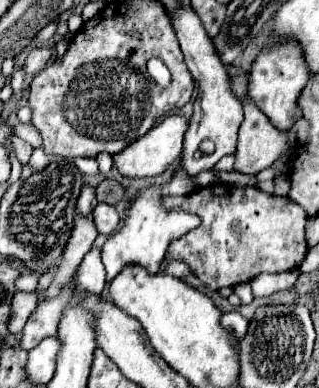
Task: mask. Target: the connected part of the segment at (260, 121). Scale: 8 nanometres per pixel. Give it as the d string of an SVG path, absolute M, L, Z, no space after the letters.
M245 105L245 119L239 129L235 153L235 171L255 175L273 165L287 151L287 131L279 131L255 105Z

